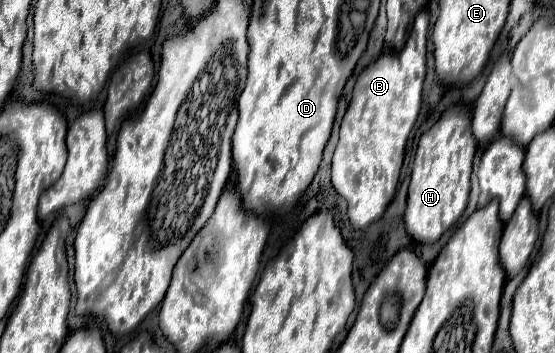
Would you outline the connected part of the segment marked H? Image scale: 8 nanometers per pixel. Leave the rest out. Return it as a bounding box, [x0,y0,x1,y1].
[405,105,475,243]

